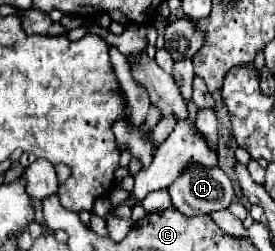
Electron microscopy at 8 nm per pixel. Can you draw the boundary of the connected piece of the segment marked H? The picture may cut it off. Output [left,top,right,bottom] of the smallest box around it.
[168,163,234,217]

